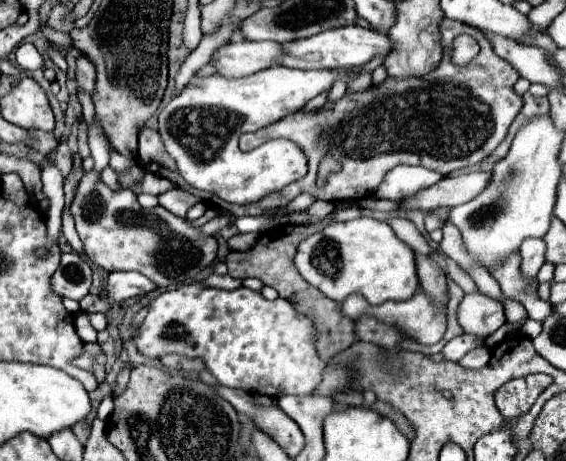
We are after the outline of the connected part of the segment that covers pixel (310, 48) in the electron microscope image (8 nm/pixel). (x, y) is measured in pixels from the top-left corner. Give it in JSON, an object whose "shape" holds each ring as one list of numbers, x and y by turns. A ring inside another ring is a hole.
{"shape":[[347,25,339,29,329,29,319,35,285,43,285,55,279,59,279,65,295,67,295,69,335,69,335,67,361,67,369,63,377,55,389,55,391,39,385,33,377,33,373,29,363,29,359,25]]}

